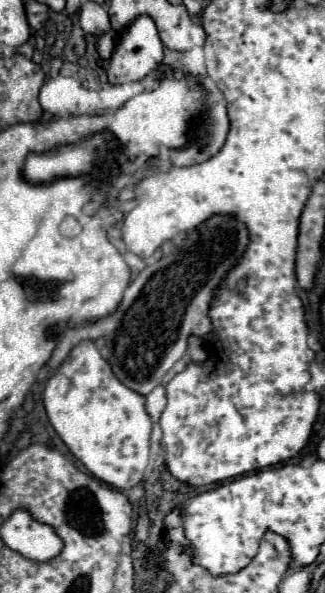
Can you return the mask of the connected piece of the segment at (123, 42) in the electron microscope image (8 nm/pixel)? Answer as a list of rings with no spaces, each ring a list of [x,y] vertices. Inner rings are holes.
[[[137,17],[117,39],[109,61],[109,83],[131,83],[157,69],[163,59],[163,43],[151,17]]]

